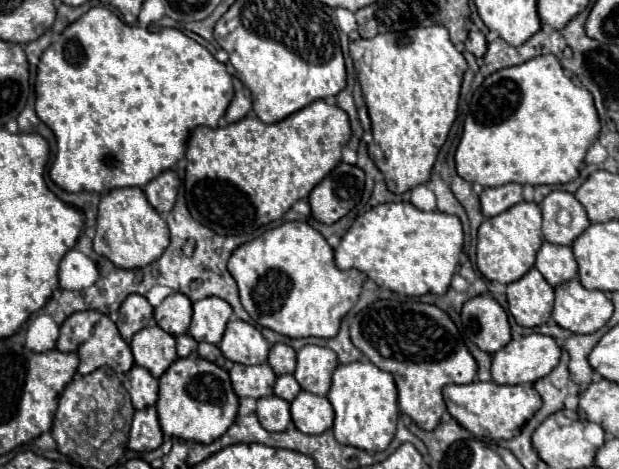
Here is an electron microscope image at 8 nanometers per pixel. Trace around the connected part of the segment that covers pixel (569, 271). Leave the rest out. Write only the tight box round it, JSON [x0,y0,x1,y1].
[536,242,578,286]

